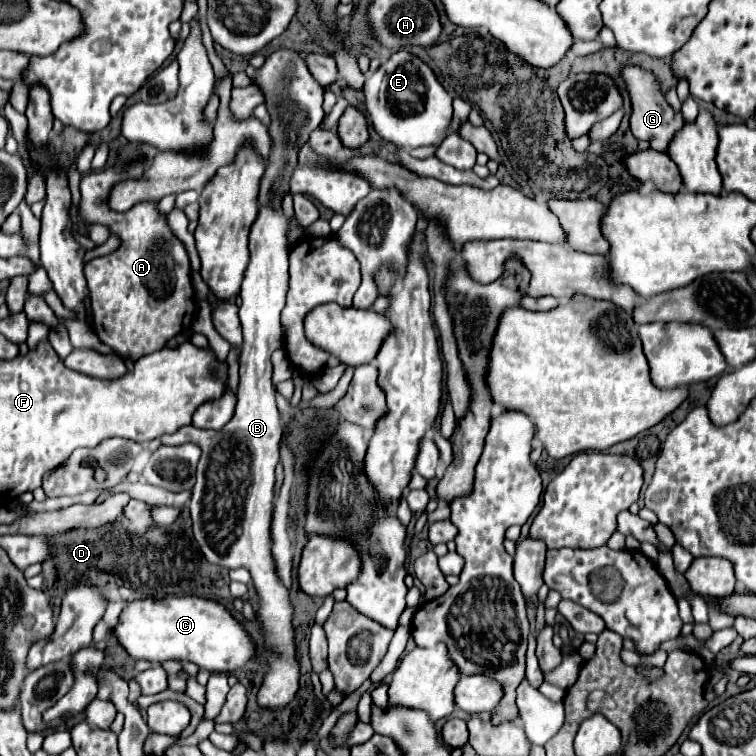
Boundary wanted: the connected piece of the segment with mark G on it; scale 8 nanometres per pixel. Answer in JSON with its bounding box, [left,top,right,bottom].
[620,63,684,151]

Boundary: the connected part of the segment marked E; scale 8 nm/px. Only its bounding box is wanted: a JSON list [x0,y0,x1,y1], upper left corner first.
[362,51,452,149]

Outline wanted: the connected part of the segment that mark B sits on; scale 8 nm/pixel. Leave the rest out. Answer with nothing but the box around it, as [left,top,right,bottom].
[164,205,330,707]

